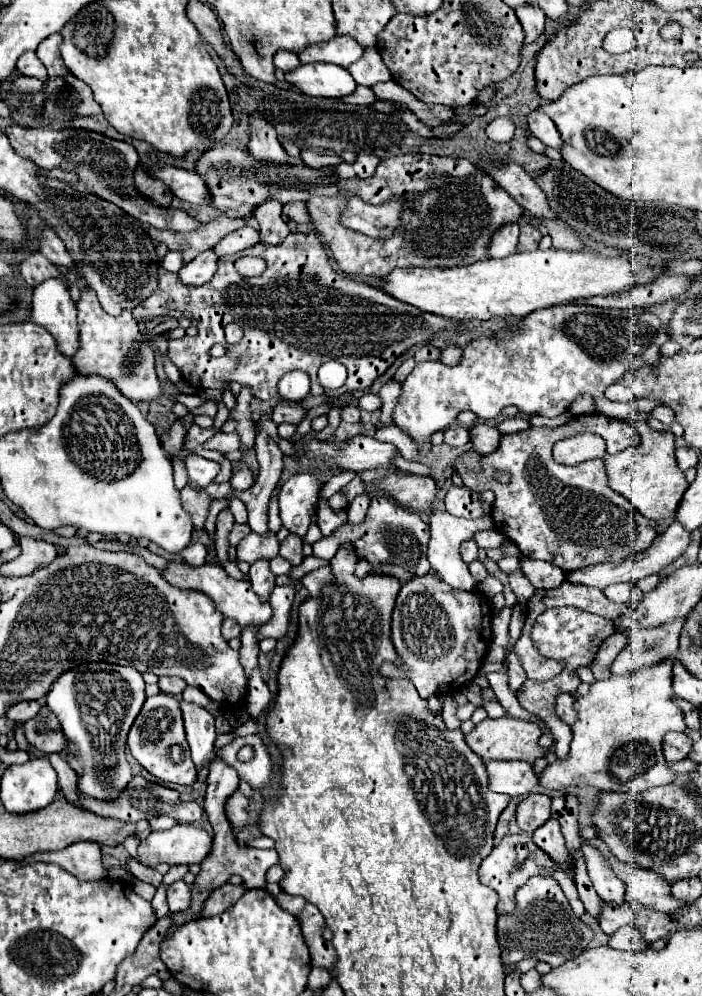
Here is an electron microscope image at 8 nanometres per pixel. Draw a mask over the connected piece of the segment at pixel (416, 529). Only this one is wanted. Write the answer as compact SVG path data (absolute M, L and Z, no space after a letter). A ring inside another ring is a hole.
M377 496L371 500L367 518L361 526L351 526L351 524L343 524L337 532L333 532L329 538L321 538L319 542L313 544L313 556L321 558L321 560L331 560L339 546L345 542L355 542L355 548L359 554L365 556L365 560L369 562L389 562L389 564L397 564L403 566L405 570L417 574L417 576L425 576L431 572L431 566L427 562L427 544L429 544L429 526L427 522L421 520L419 514L409 512L393 502L389 502L389 498L385 496Z

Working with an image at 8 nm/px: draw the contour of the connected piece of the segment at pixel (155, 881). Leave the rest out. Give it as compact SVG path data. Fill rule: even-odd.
M127 858L127 866L129 866L129 872L135 876L135 878L139 878L139 880L143 880L143 882L149 882L149 884L153 884L155 888L159 888L161 886L161 882L163 882L163 876L161 876L161 872L157 872L157 870L153 870L153 868L147 868L147 866L143 866L141 862L137 862L135 858Z

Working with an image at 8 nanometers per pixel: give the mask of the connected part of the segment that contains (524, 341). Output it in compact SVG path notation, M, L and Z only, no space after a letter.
M561 304L545 310L535 310L525 316L519 324L505 324L493 336L477 338L467 342L463 348L461 362L455 366L447 366L441 360L425 360L417 362L413 372L401 384L401 394L397 406L393 410L393 424L405 432L411 440L419 444L429 444L431 434L437 430L445 430L451 426L459 412L471 410L483 420L497 418L503 408L515 406L519 412L533 416L555 418L569 410L569 406L581 396L589 394L595 402L599 402L605 390L621 382L629 370L641 366L657 366L661 360L659 348L669 340L669 326L665 326L657 314L651 310L613 310L613 308L597 308L585 304Z

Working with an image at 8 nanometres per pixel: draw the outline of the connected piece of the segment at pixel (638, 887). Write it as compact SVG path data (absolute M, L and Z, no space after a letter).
M599 836L593 838L591 844L599 850L603 850L603 854L609 860L609 864L613 866L613 870L619 874L619 878L623 878L623 882L627 886L625 900L637 902L637 904L643 904L647 908L667 912L667 914L673 914L673 910L679 910L681 906L685 906L685 902L677 900L671 894L671 884L661 882L661 876L655 870L629 866L627 862L613 858L613 852L609 852L609 848L601 842Z

